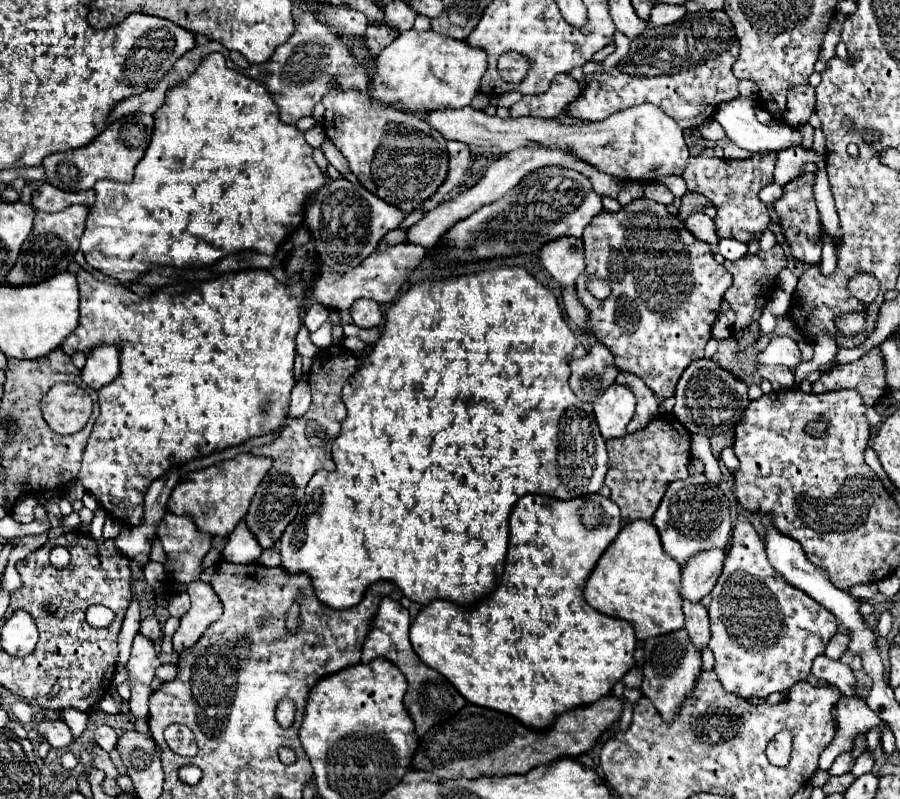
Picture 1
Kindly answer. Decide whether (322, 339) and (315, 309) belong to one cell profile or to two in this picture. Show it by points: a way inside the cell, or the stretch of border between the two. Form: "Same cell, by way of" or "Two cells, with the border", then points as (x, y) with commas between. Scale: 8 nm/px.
Two cells, with the border (310, 333), (313, 333), (316, 330), (318, 330), (328, 319)

